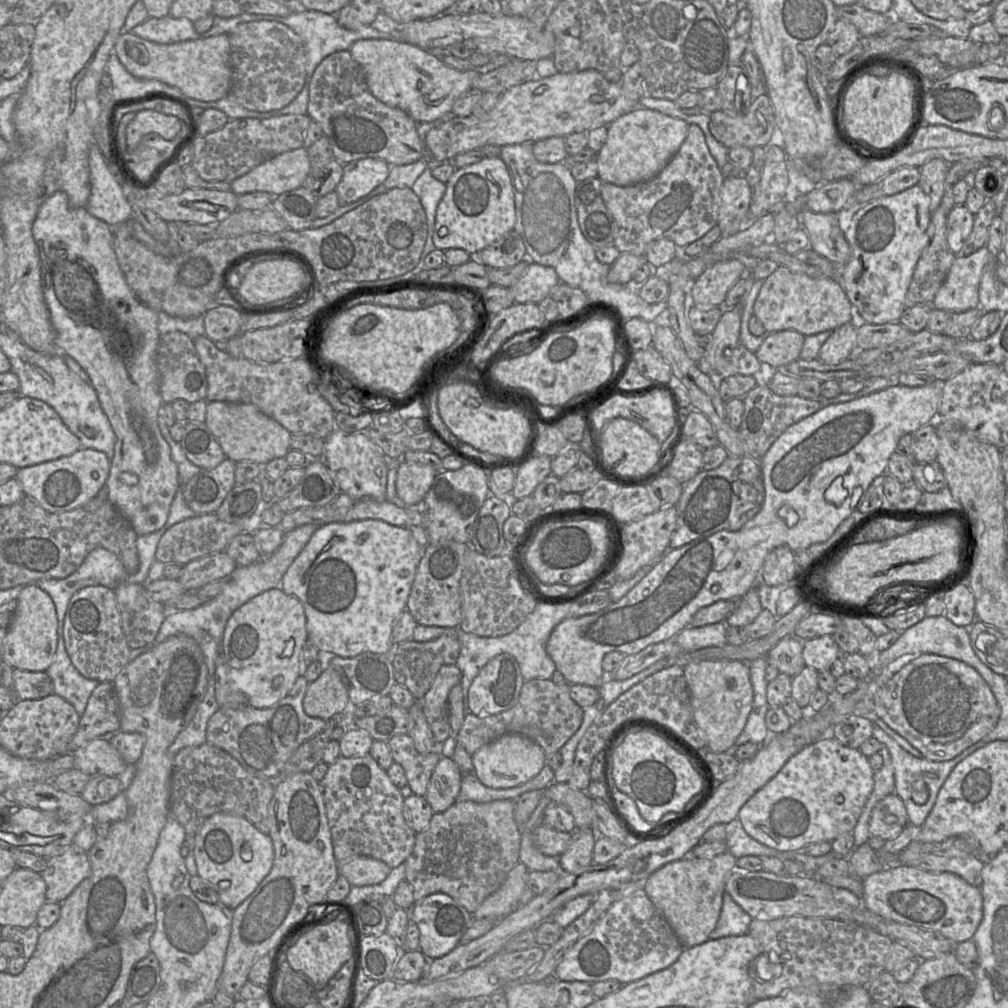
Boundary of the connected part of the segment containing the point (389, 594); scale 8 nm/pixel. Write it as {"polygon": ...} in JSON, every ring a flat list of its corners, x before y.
{"polygon":[[365,519,319,526,282,577,279,589,295,596,303,605,308,638,319,651,342,658,364,652,389,654,393,651,392,629,407,602,423,549,410,528,382,520]]}

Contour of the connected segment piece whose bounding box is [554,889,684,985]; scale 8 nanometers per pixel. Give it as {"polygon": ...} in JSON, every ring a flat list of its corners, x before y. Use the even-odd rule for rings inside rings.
{"polygon":[[639,889,612,903,593,928,566,951,554,973,563,981,595,983,615,979,625,985,669,967,683,950,684,946,668,921,650,901,645,890]]}

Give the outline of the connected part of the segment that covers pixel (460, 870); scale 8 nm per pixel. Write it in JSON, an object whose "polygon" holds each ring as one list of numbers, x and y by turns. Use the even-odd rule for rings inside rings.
{"polygon":[[514,799,485,803,456,801,447,810,434,813,427,829,417,833,412,853,405,861,406,880,413,888,414,900,441,892,452,897,468,912,474,913,480,904,503,883,509,871,520,861,522,826,514,820]]}

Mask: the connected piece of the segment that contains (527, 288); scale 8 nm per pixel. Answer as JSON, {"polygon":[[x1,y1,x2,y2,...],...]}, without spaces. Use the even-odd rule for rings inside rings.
{"polygon":[[529,261,523,275,508,289,514,303,538,304,558,283,559,277,554,268]]}

